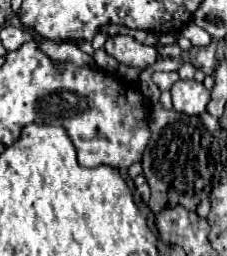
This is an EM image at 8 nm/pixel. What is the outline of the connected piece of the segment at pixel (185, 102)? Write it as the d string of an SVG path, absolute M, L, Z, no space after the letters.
M193 79L177 81L171 87L171 97L173 97L173 107L187 115L205 113L205 107L211 101L211 93L203 87L203 83L197 83Z

